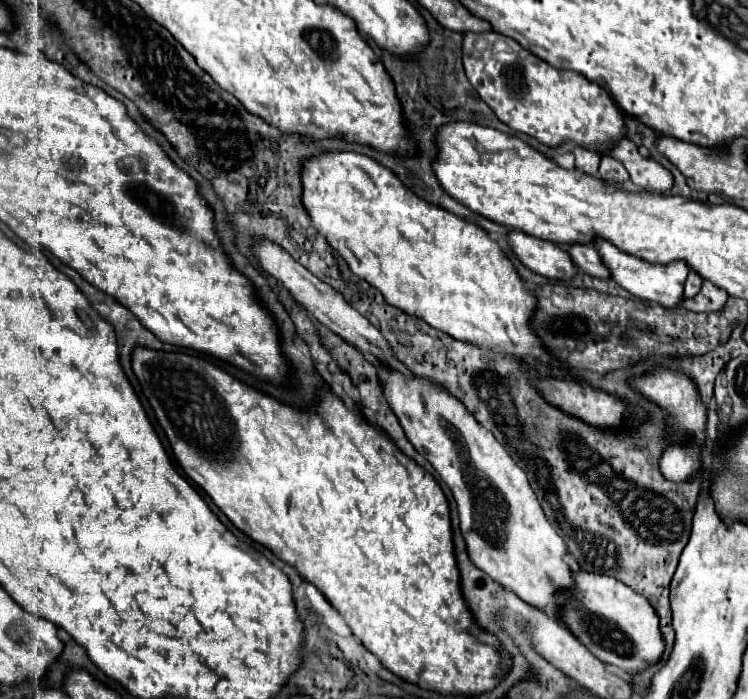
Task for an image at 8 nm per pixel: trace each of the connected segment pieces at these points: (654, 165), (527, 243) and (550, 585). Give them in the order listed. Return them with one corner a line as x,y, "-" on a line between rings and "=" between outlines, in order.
621,139
621,143
617,143
609,155
619,159
625,165
633,185
653,193
663,193
673,187
673,175
657,161
641,157
633,141
=
511,231
507,239
519,261
533,273
559,281
569,281
575,277
577,267
571,261
567,249
561,249
551,241
541,241
537,237
525,235
523,231
=
385,369
385,371
389,373
383,385
385,397
389,399
391,409
397,413
397,419
401,421
405,435
409,437
417,453
425,453
427,461
433,465
433,469
439,473
439,477
451,489
457,501
461,531
471,561
483,573
487,573
495,583
513,591
521,601
557,617
559,611
557,593
575,587
573,573
565,561
567,545
547,521
523,469
515,465
515,461
501,447
501,443
495,441
493,433
487,431
483,425
479,425
475,417
469,415
465,405
455,397
451,397
447,391
441,391
431,381
425,381
415,375
407,375
403,371
395,371
395,369
393,371

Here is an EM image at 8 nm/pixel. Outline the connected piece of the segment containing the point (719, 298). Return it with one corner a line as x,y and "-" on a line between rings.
705,281
703,287
701,287
701,293
693,299
685,299
681,305
685,309
691,309
691,311
703,311
703,313
709,313
709,311
719,311
725,303
727,303
727,293
719,287
713,287
711,281

